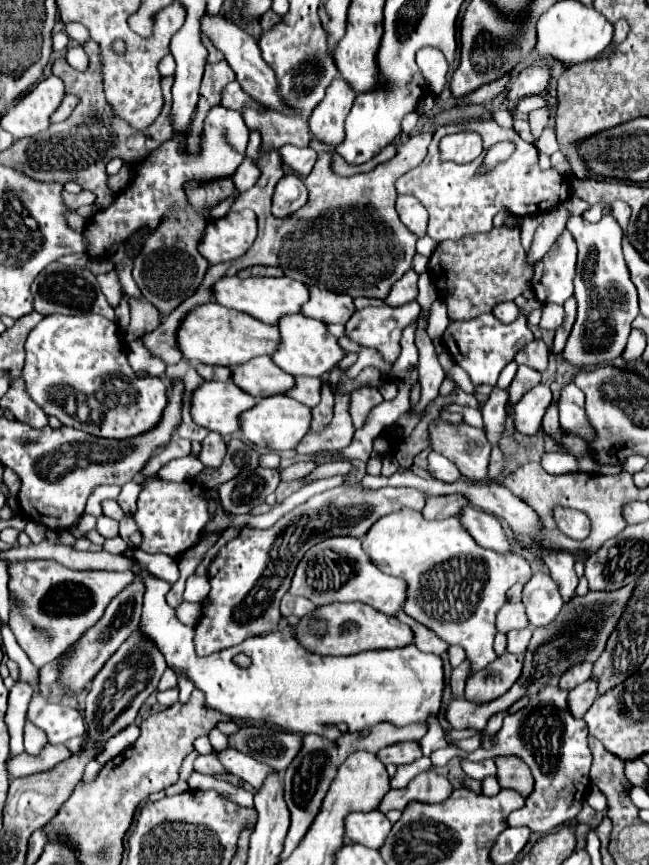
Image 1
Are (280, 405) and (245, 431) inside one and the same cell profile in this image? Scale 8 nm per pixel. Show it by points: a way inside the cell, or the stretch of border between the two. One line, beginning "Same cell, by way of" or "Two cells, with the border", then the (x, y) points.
Same cell, by way of (264, 422)

